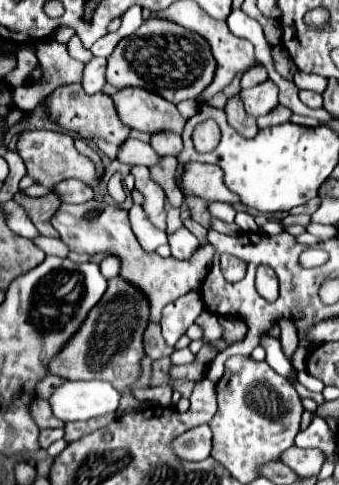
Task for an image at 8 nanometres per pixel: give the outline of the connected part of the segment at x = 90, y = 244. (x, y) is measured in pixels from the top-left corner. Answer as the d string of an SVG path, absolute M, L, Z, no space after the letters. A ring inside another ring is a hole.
M90 200L86 204L64 204L52 216L52 226L58 230L60 238L70 246L74 252L84 252L90 256L96 254L114 254L122 258L120 276L138 286L150 300L150 320L160 322L162 310L166 304L178 300L180 296L188 294L194 286L200 286L208 274L212 264L214 247L210 244L199 247L190 260L176 260L172 256L163 258L157 253L144 254L136 236L132 234L128 222L128 210L114 208L110 204Z

